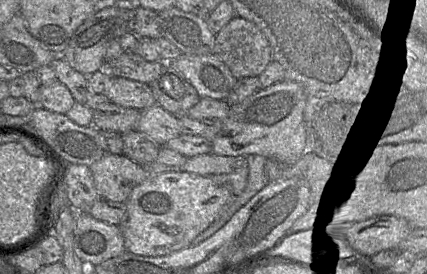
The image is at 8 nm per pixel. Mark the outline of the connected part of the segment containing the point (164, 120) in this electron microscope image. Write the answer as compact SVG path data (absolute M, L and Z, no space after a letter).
M158 104L140 111L140 114L136 130L147 134L161 146L181 134L179 117Z

